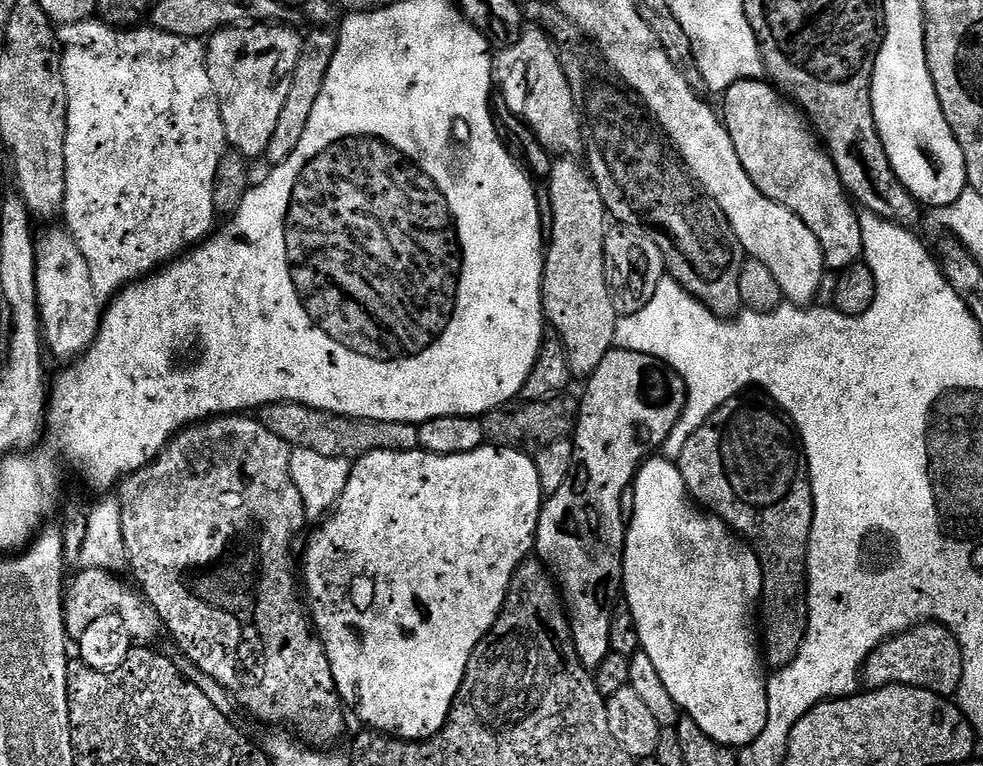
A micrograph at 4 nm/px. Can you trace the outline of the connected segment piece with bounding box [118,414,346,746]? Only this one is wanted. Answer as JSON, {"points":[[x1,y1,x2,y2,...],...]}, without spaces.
{"points":[[229,414,227,416,214,416,211,420,203,421,195,426,189,426,182,432,177,432,171,440,168,441,167,446,157,454,155,460,151,460,147,466,138,470,137,472,131,472,128,476,124,477,118,485,118,497,121,500,121,518,122,518,122,534,125,535,126,550,128,551,128,560,130,563,130,572,136,575,135,583,142,589,144,598,152,605,157,616,160,617,163,627,168,628,168,632,174,639,180,643,180,648,184,651,183,655,187,659,191,660,194,666,200,671,204,671,210,678,214,679,217,683,220,683,225,690,232,694,235,703,245,708,252,716,257,716,260,720,269,720,272,724,289,724,290,727,296,728,295,735,299,737,305,745,308,746,332,746,336,739,344,732,344,712,346,713,346,705,343,700,340,699,338,690,336,689,336,683,334,682,334,674,332,673,332,667,328,661,328,655,324,649,324,644,320,640,320,637,316,635,312,621,305,609,296,601,296,592,298,596,298,560,292,557,292,547,296,544,296,539,300,536,300,531,303,530,304,524,306,525,306,517,304,514,304,499,302,494,298,494,298,486,294,486,294,478,290,474,290,458,292,457,292,445,285,442,282,438,278,438,278,434,274,434,270,430,266,430,266,426,260,424,259,419,253,418,248,414]]}

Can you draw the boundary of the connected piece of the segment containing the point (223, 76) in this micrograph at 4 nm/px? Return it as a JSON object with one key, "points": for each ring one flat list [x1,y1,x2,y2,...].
{"points":[[276,22,233,26,213,32,206,40,209,76,221,106,225,138,245,158,267,153,270,134,290,90,294,66,298,66,301,33,284,27,288,26]]}

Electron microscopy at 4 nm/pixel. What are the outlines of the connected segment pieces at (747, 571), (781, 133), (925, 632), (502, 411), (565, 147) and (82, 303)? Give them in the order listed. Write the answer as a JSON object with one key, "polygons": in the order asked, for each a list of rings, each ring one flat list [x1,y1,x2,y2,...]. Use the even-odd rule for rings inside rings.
{"polygons":[[[656,454,644,461,636,471,634,488,634,514,626,524,624,537,624,586,622,596,634,614,634,622,638,626,638,638,642,651,654,662,658,669,658,678,662,678,662,686,670,690,670,698,674,698,677,708,683,715,688,716,714,742,727,744,737,750,745,744,754,742,758,734,762,734,762,726,766,726,766,710,768,709,768,681,766,679,766,664,762,659,762,644,758,639,758,605,762,590,762,566,758,562,756,552,751,544,745,542,737,533,733,532,718,516,699,507,688,494,688,487,682,478,679,467,673,461,664,459]],[[764,78,743,80,730,86,727,92,723,93,722,100,724,126,730,134,730,142,734,142,734,150,738,150,738,162,742,162,746,174,750,174,750,182,754,182,754,186,758,186,758,190,762,190,766,198,786,206,794,214,798,214,798,218,802,218,806,226,810,226,814,238,818,238,822,246,824,263,829,269,843,270,857,263,864,255,862,226,857,209,844,190,832,157,828,155,803,111]],[[920,622,889,640,883,640,866,658,862,680,872,690,888,688,891,684,905,684,911,688,939,692,948,698,959,693,963,673,962,650,954,633,943,624]],[[568,394,549,396,546,400,517,399,511,404,504,404,493,412,485,412,484,435,491,443,502,448,519,448,529,454,535,454,542,446,550,442,569,439,576,431,578,404]],[[532,22,520,31,520,37,516,41,507,45,501,52,504,53,501,56,499,53,494,60,494,80,498,85,499,99,501,96,505,106,509,108,507,111,518,113,520,119,536,135,538,142,542,142,546,151,560,158,579,157,586,148,586,129,578,105,574,102,574,94,570,94,570,82,566,82,557,45,552,43,552,39,539,23]],[[63,227,52,228,43,237,42,235,36,242,36,304,40,308,40,326,42,329,43,339,46,341,46,348,54,352,58,359,68,360,64,362,72,362,84,355,88,348,96,340,97,330,100,325,102,315,102,302,94,294,94,282,90,282,90,266,86,266,86,258,82,258,82,250,78,250,78,246,72,240,72,235]]]}

